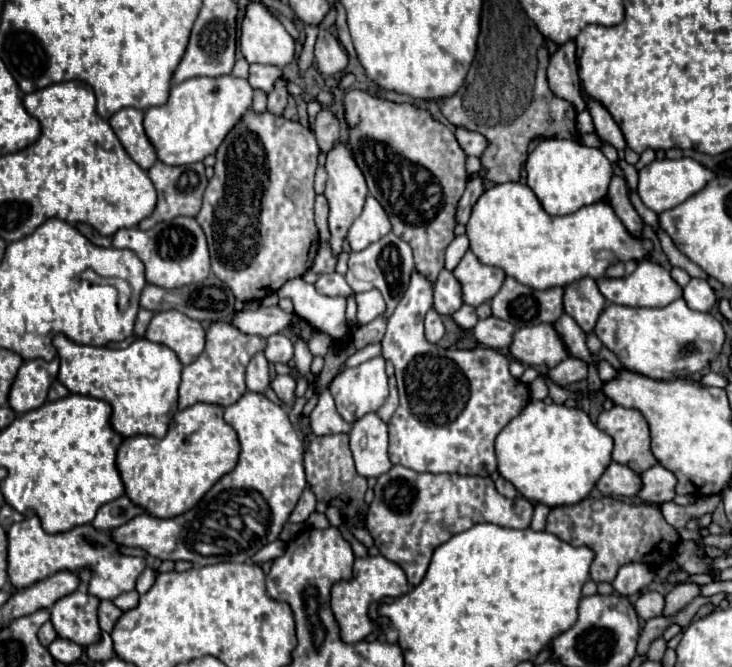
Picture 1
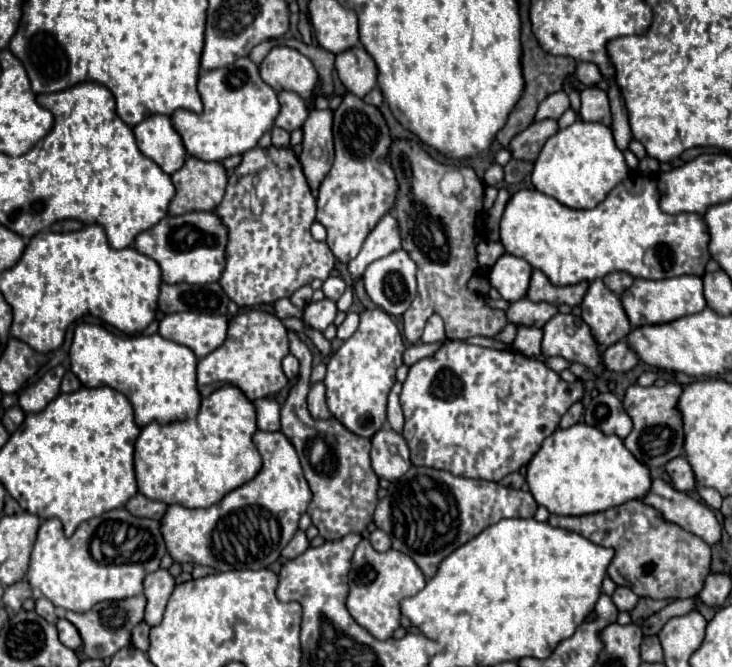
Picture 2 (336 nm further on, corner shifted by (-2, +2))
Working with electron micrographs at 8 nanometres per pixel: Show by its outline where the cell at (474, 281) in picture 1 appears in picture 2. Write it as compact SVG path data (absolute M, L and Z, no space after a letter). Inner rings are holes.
M502 254L488 272L488 282L508 302L516 302L526 296L530 284L532 266L516 256Z

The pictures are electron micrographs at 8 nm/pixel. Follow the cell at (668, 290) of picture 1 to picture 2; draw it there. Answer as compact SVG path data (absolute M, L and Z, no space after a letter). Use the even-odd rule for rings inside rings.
M680 276L680 278L664 278L664 280L636 278L634 284L622 294L622 306L632 326L662 324L682 318L686 314L702 312L706 308L706 300L702 294L702 278L698 276Z

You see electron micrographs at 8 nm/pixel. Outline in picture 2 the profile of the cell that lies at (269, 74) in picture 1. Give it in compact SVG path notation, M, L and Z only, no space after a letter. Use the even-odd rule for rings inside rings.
M290 90L278 92L278 102L280 102L280 112L276 116L276 126L292 132L296 128L302 128L304 120L308 118L308 106L302 96Z

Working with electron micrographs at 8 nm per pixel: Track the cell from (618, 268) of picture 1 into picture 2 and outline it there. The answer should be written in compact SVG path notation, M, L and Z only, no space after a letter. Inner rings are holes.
M612 272L612 274L604 276L602 280L604 280L604 284L606 284L616 296L620 296L620 294L634 282L634 278L632 278L630 274L624 274L624 272Z

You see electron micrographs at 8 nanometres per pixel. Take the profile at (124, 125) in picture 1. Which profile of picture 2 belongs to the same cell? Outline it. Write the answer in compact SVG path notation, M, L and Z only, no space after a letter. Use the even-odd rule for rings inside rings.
M152 114L132 130L142 154L154 160L166 174L176 172L184 164L186 150L178 132L172 128L170 116Z

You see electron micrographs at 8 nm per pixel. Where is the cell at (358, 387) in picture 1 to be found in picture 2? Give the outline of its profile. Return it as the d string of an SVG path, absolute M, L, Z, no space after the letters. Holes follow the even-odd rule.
M364 310L358 330L336 350L328 360L324 378L326 400L332 416L350 432L372 438L386 424L386 398L396 378L396 368L402 364L402 336L390 316L382 310Z

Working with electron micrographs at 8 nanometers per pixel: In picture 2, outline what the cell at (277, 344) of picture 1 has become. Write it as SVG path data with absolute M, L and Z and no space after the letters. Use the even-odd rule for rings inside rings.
M288 354L284 360L282 360L282 368L284 368L284 374L292 380L296 378L298 374L298 358L294 354Z

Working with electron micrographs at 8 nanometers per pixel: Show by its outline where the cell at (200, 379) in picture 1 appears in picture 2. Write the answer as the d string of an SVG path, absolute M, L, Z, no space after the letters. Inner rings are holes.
M248 310L236 314L228 322L228 336L220 348L206 358L198 360L198 392L202 398L214 392L222 384L230 384L242 390L248 400L258 400L280 392L288 378L282 372L282 358L288 354L288 330L272 312Z

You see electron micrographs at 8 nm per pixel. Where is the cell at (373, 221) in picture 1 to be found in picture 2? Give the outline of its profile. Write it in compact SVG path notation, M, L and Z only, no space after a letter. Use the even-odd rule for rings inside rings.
M386 214L384 218L380 218L380 222L374 226L374 230L366 236L358 256L348 264L352 278L358 280L370 262L374 262L398 248L400 248L398 222L392 214Z

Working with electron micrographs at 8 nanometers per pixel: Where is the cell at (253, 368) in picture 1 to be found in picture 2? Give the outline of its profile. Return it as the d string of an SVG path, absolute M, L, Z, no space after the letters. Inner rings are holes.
M260 398L254 402L258 430L280 430L280 404L274 398Z

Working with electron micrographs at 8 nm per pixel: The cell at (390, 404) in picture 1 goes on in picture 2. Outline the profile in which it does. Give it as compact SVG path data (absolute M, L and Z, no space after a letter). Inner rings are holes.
M396 382L392 386L392 392L388 396L388 426L396 432L402 432L402 426L404 426L404 416L402 416L402 408L400 408L400 402L398 402L398 396L400 396L400 390L402 390L402 384Z

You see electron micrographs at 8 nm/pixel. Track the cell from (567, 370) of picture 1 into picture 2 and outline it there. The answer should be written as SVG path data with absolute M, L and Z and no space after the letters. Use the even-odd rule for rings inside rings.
M620 340L620 342L606 348L602 362L604 362L604 368L610 372L628 372L636 366L638 358L634 352L630 352L628 344L624 340Z

